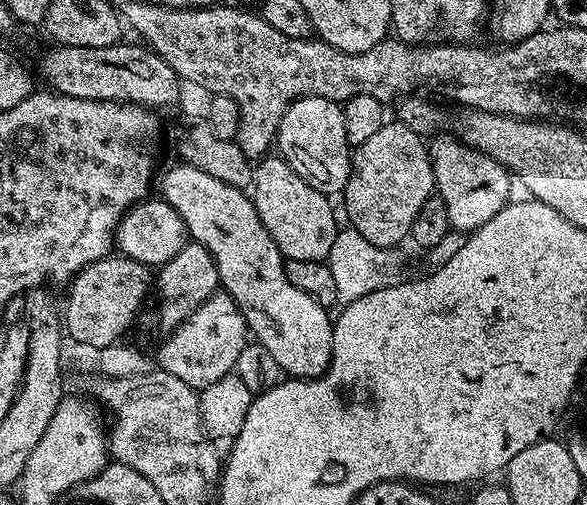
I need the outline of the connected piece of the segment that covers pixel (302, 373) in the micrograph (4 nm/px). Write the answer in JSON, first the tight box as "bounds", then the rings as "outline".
{"bounds":[160,162,333,380],"outline":[[[177,162],[162,178],[160,195],[175,209],[179,218],[183,218],[188,239],[194,244],[202,244],[210,252],[217,264],[220,287],[238,304],[252,339],[271,350],[282,373],[314,380],[326,372],[333,353],[333,320],[327,309],[311,298],[311,294],[303,294],[299,286],[291,286],[291,278],[287,278],[285,269],[286,258],[260,220],[254,201],[248,195],[245,197],[242,189],[227,186],[227,182],[219,182],[219,178],[211,178],[211,174],[203,174],[203,170],[184,162]]]}

